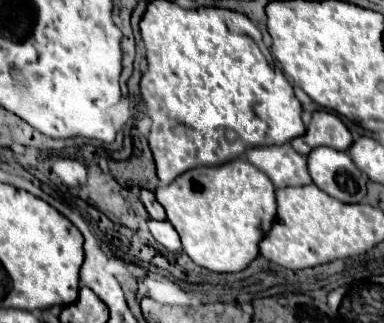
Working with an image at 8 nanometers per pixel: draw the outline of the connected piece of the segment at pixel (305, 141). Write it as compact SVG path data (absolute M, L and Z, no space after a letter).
M316 111L312 115L312 123L308 125L306 133L302 137L296 137L292 141L292 147L298 153L308 155L312 149L322 145L338 151L346 151L348 145L352 145L352 135L336 115L326 111Z

